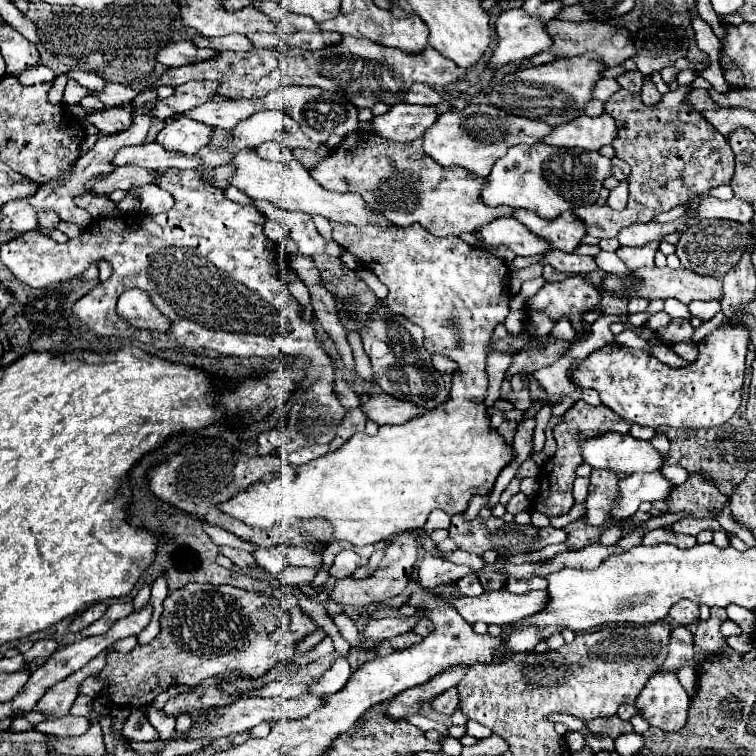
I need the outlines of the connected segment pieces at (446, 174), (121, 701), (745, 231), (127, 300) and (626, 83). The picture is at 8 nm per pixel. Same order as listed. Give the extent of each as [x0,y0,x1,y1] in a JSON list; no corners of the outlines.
[[310,131,512,237],[100,583,316,709],[676,221,750,277],[116,289,168,331],[616,71,642,93]]

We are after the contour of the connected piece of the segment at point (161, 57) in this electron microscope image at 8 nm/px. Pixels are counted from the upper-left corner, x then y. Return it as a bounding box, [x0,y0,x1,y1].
[156,41,216,67]

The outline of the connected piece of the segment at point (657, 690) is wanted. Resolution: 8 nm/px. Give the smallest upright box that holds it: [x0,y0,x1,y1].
[636,671,688,731]

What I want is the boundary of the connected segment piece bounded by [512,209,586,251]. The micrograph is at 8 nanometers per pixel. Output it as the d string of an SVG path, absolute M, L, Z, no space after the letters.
M516 209L512 217L524 223L526 229L532 229L532 233L536 233L538 237L544 237L548 245L552 245L552 249L560 251L572 251L586 235L584 223L574 213L562 213L556 219L542 219L532 211Z

